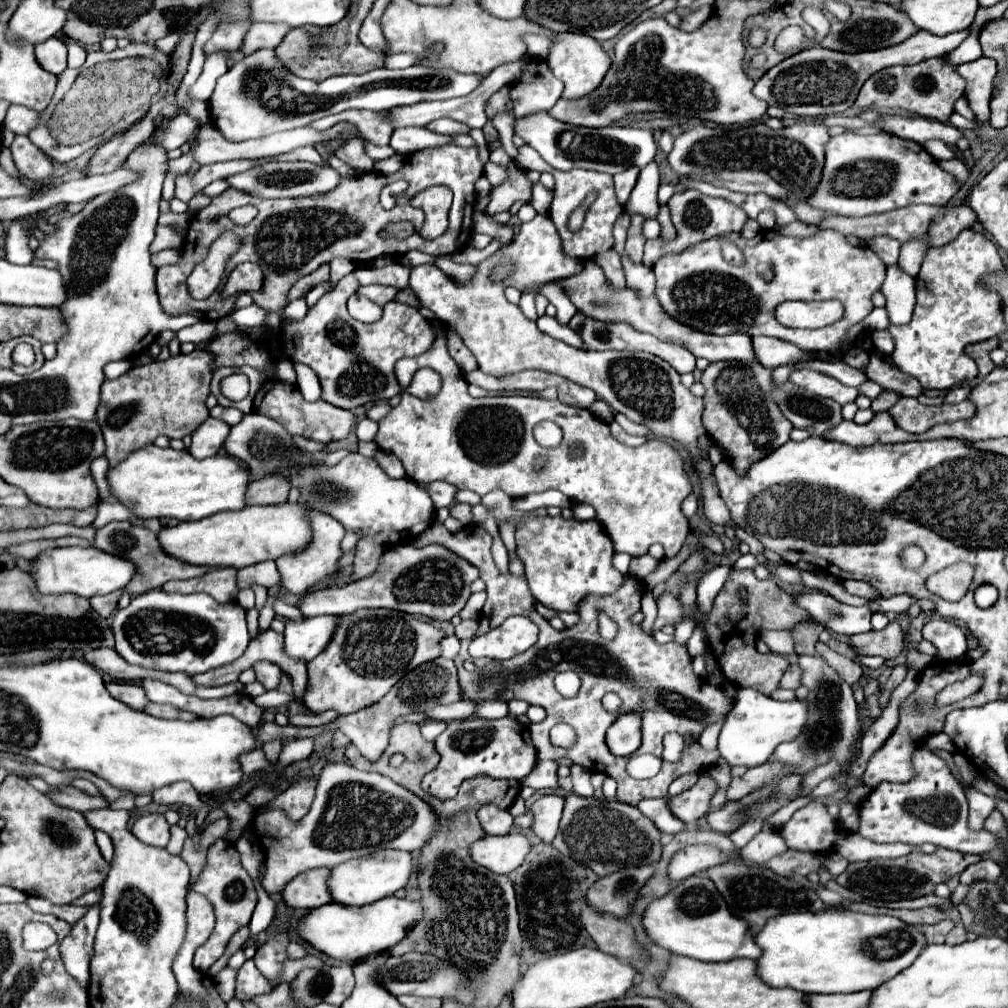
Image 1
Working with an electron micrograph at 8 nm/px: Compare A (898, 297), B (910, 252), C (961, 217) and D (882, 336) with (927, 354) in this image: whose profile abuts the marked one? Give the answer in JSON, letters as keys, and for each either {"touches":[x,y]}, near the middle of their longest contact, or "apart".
{"A":{"touches":[913,307]},"B":{"touches":[922,261]},"C":{"touches":[954,238]},"D":{"touches":[892,340]}}

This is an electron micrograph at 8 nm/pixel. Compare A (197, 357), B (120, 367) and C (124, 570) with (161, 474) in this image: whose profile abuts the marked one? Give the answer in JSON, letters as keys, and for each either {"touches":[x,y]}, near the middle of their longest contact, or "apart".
{"A":{"touches":[130,454]},"B":"apart","C":"apart"}

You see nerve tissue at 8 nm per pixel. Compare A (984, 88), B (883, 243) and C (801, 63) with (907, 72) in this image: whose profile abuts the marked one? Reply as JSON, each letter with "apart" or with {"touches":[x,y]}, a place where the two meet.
{"A":{"touches":[962,77]},"B":"apart","C":{"touches":[894,65]}}

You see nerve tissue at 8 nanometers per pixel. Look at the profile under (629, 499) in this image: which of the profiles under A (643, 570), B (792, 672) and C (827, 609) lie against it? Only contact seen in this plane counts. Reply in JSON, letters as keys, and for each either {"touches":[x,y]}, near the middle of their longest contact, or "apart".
{"A":{"touches":[639,555]},"B":"apart","C":"apart"}

